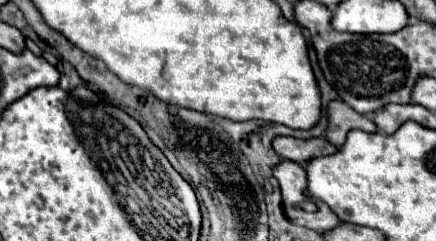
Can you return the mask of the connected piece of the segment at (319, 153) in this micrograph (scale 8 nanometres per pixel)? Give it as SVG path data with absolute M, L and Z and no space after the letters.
M277 137L275 139L275 147L273 147L283 159L289 161L299 161L301 165L305 165L307 161L315 159L315 157L323 157L323 155L333 155L337 151L335 145L331 145L327 139L319 137L319 139L293 139L293 137Z

